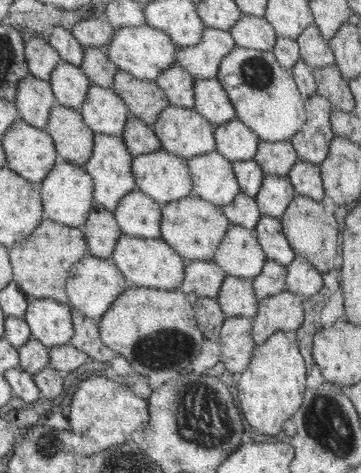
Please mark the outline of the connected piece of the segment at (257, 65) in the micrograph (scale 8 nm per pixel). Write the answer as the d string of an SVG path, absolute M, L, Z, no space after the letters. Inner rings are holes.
M233 48L219 65L216 78L229 95L237 119L253 130L260 140L289 141L307 120L305 98L295 83L293 73L281 65L271 51Z

